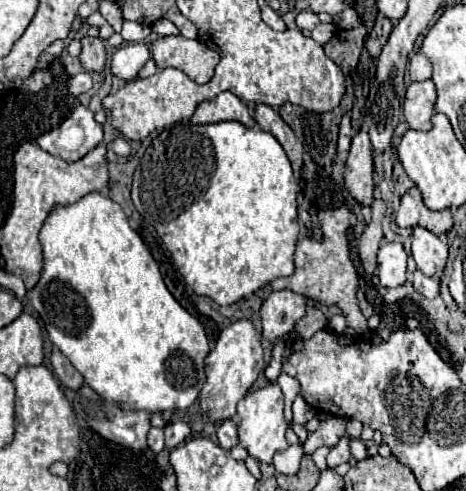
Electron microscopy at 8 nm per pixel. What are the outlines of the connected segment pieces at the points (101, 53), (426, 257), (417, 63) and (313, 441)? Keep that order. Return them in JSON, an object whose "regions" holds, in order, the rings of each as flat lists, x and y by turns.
{"regions":[[[85,35,81,39,81,55,79,55,79,61,85,69,89,71,103,71,103,65,105,65,105,43,99,39,99,37,89,37]],[[425,227,413,229,411,253,417,263,417,269,423,271,425,275,437,275,441,269,445,269,447,245]],[[421,51,413,53,409,59,409,77,411,81,431,79,431,61]],[[341,417,323,421,319,429,311,433,303,445,337,445,339,439,345,435,345,423,347,421]]]}

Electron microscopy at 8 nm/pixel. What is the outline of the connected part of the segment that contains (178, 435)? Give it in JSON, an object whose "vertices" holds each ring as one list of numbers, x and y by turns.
{"vertices":[[175,421,175,423,169,423,165,427,165,447,173,449,177,447,179,443,187,441,187,437,191,435,191,425,185,423,185,421]]}

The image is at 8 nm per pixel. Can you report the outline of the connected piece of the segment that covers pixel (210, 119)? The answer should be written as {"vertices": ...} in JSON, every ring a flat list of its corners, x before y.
{"vertices":[[229,91,219,93,211,101,201,101,201,105,197,105,191,121,199,123,199,125,217,123,217,121,239,121,245,127,255,125,253,117,247,111,247,105,237,95,233,95]]}

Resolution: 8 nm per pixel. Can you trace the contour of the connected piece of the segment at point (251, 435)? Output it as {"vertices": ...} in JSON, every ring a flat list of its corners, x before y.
{"vertices":[[267,383,261,389,249,391,237,405,237,417,239,417,239,443,249,451,251,457,263,463,271,463,273,455,277,451,287,449,285,429,287,423,283,419,283,393,277,383]]}

